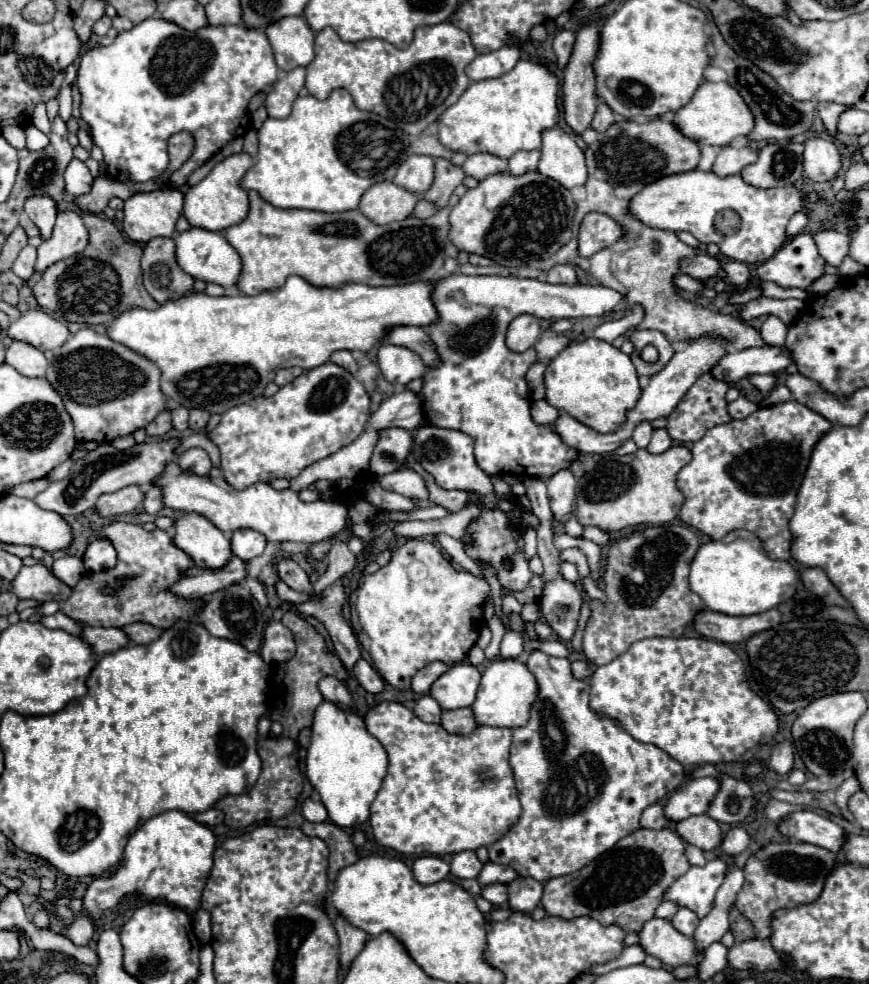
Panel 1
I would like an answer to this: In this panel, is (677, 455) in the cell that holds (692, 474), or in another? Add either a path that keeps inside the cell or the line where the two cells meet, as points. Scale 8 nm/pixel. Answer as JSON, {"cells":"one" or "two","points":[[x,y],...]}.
{"cells":"two","points":[[678,522],[685,498],[678,488],[676,478],[678,472],[692,461],[693,456],[690,446]]}

